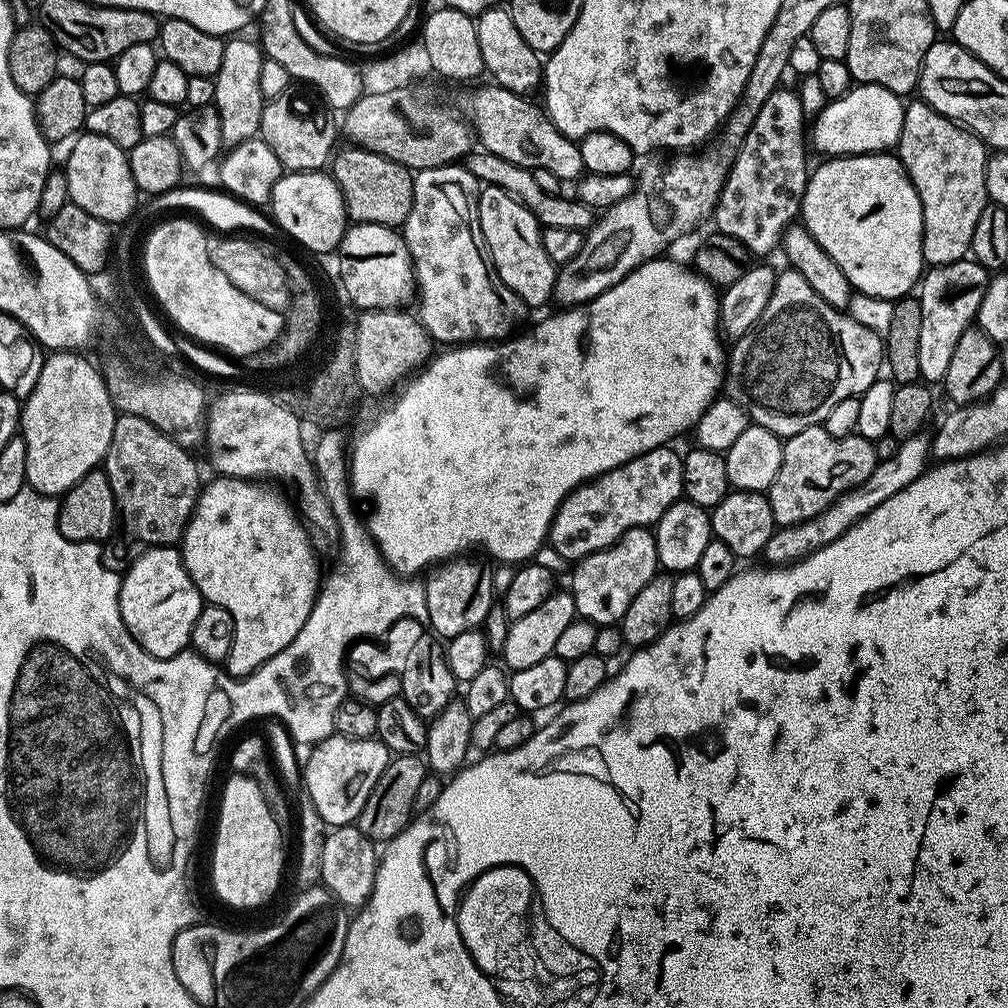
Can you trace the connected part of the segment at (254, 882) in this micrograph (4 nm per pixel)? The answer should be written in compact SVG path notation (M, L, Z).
M232 774L224 784L224 793L220 796L220 821L216 824L216 845L212 848L212 888L220 900L225 900L232 908L256 908L264 904L280 888L280 875L284 872L284 836L285 833L278 826L276 816L272 812L272 806L268 797L264 795L264 789L251 775Z

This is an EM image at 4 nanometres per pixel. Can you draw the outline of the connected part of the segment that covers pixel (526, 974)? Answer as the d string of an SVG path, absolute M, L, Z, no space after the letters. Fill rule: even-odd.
M503 864L476 877L461 895L456 921L470 958L500 988L518 990L518 986L548 980L548 969L537 966L536 955L540 936L551 926L538 911L538 888L526 870Z

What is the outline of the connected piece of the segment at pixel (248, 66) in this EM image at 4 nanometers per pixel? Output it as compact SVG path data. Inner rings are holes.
M232 38L225 43L222 66L214 78L216 82L214 103L220 119L220 142L224 146L241 144L253 139L259 133L260 111L266 103L266 97L262 95L258 86L262 49L259 43L250 44L246 40L236 39L240 38Z

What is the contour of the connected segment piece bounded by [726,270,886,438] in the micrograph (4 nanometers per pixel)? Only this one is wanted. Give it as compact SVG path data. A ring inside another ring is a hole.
M794 270L781 271L776 277L774 294L770 294L770 302L766 302L766 310L756 320L756 326L750 333L752 345L748 348L748 356L740 352L731 357L730 371L726 376L728 388L737 401L752 399L750 408L751 423L770 430L774 435L787 438L807 428L823 425L826 414L851 396L860 397L870 390L872 383L882 372L886 360L886 344L874 330L862 326L862 322L854 322L847 311L827 304L823 298Z

